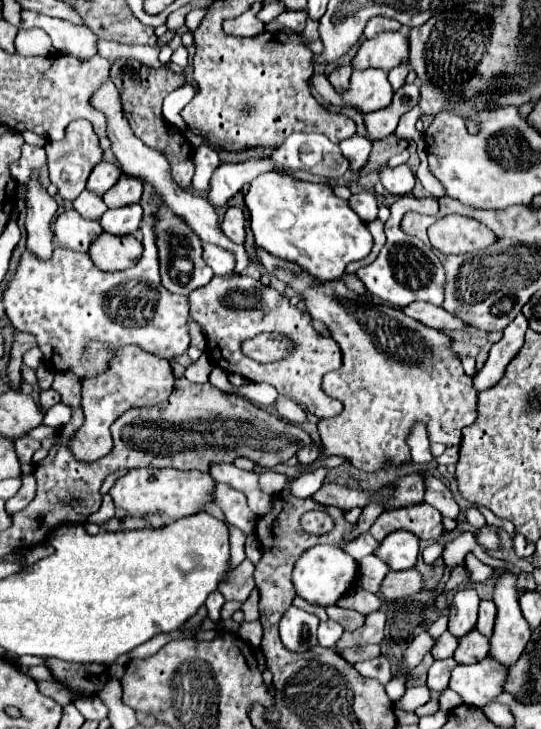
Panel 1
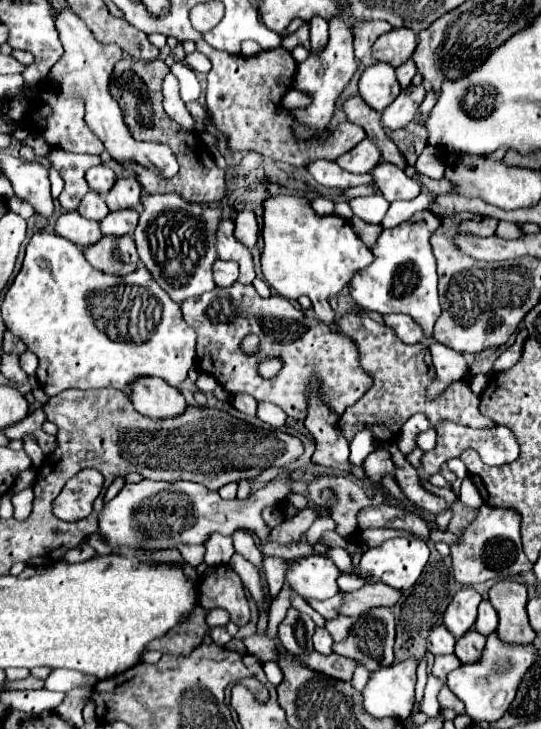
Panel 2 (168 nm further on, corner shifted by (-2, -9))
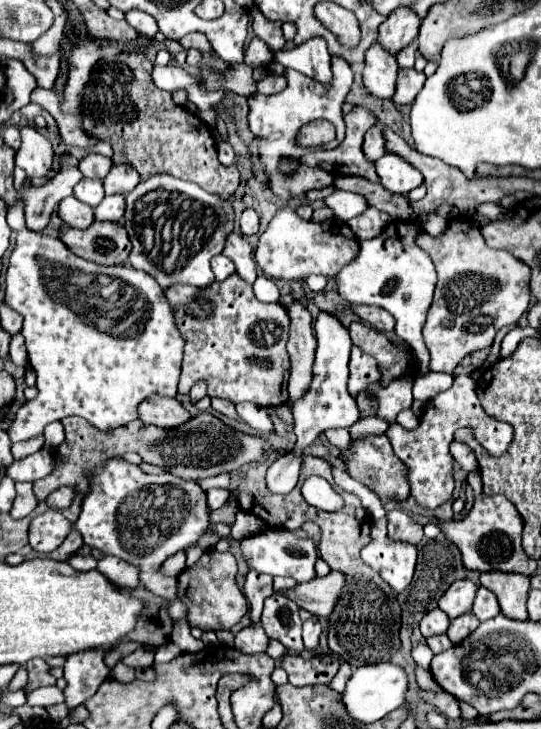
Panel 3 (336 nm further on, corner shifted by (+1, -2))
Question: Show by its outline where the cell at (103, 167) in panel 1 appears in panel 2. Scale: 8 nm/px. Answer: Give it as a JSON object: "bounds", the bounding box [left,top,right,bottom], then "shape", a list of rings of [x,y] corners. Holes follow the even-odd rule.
{"bounds":[86,164,116,196],"shape":[[[100,164],[100,166],[94,166],[86,172],[86,180],[88,180],[90,190],[98,192],[100,196],[106,196],[112,190],[114,182],[116,182],[116,174],[108,166]]]}

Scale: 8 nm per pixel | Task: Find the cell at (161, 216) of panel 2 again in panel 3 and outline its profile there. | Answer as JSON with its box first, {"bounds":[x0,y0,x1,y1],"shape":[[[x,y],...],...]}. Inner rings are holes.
{"bounds":[123,173,235,289],"shape":[[[155,173],[127,195],[123,219],[133,243],[129,261],[135,269],[149,273],[163,289],[175,283],[207,287],[215,281],[209,261],[223,251],[233,231],[235,211],[231,201],[207,193],[195,183],[175,179],[167,173]]]}

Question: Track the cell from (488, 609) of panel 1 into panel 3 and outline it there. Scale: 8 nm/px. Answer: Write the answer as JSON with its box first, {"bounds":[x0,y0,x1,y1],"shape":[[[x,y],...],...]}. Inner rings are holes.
{"bounds":[473,587,501,621],"shape":[[[479,587],[477,597],[475,597],[475,605],[473,605],[473,613],[477,615],[479,621],[487,621],[487,619],[499,615],[501,607],[499,607],[499,601],[497,601],[495,593],[485,589],[485,587]]]}

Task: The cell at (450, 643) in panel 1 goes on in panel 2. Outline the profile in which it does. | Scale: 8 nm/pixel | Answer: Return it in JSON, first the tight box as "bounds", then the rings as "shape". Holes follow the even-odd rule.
{"bounds":[428,626,456,656],"shape":[[[438,626],[430,632],[428,636],[428,650],[434,656],[444,656],[444,654],[454,654],[454,644],[456,638],[446,630],[446,626]]]}

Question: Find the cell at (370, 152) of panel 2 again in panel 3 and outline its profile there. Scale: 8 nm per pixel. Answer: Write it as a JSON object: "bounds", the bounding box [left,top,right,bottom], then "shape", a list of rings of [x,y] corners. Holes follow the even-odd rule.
{"bounds":[363,125,387,161],"shape":[[[373,125],[367,135],[365,135],[365,143],[363,143],[363,153],[367,153],[367,159],[377,161],[383,153],[387,153],[385,149],[385,137],[383,137],[383,125]]]}

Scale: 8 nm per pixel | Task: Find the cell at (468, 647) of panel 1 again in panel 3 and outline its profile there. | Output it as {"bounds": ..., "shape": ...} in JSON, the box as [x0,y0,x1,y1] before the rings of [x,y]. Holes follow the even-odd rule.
{"bounds":[447,613,479,643],"shape":[[[473,613],[467,615],[459,615],[457,619],[451,619],[451,625],[447,629],[447,635],[453,643],[461,643],[461,639],[465,639],[471,631],[475,631],[475,627],[479,625],[479,619],[475,619]]]}

